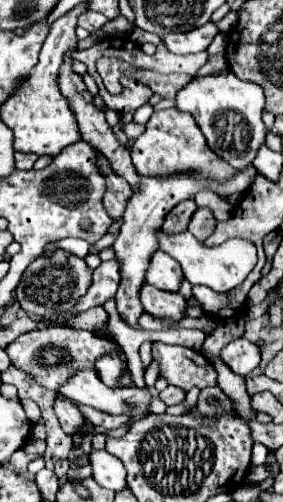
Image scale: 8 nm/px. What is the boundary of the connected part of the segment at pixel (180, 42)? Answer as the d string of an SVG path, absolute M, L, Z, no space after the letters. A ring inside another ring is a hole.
M207 22L203 28L195 28L191 32L173 32L163 40L173 54L195 54L205 52L217 34L219 34L217 24Z

